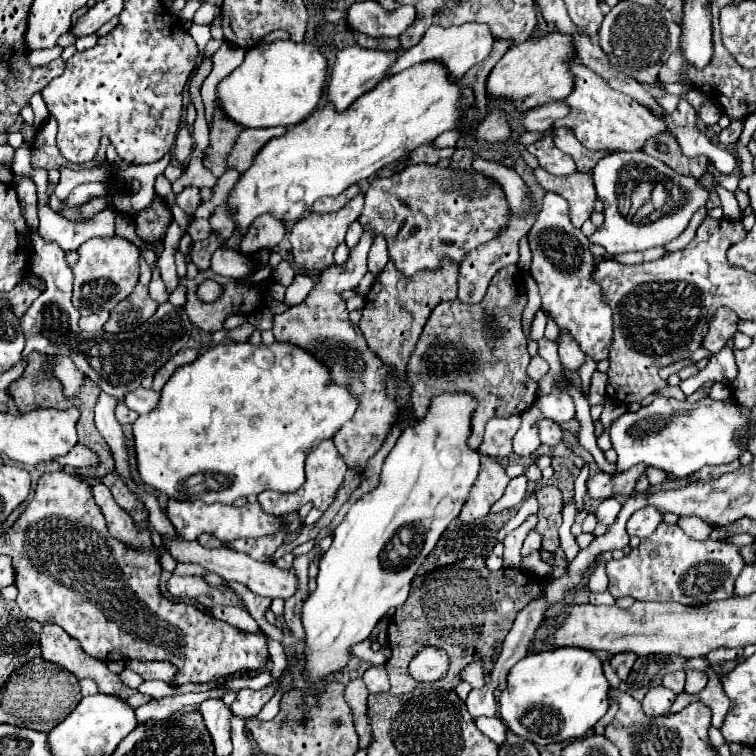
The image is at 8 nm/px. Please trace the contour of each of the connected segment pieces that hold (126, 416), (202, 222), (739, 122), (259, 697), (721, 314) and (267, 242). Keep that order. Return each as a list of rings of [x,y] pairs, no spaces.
[[[119,401],[119,405],[117,405],[117,409],[115,409],[115,415],[117,415],[117,421],[121,423],[121,425],[131,425],[133,423],[133,419],[137,417],[137,413],[135,411],[131,411],[131,409],[127,409],[127,405],[123,403],[123,401]]]
[[[195,217],[187,229],[187,233],[191,235],[191,243],[199,241],[199,239],[205,239],[209,237],[211,233],[211,227],[209,227],[209,219]]]
[[[733,119],[731,125],[719,133],[719,143],[723,143],[723,145],[737,143],[741,131],[743,131],[743,119]]]
[[[269,685],[261,691],[253,691],[253,689],[241,689],[237,693],[237,699],[233,701],[231,705],[231,713],[235,717],[241,717],[241,719],[247,719],[247,717],[255,717],[263,705],[275,695],[275,687]]]
[[[719,309],[711,321],[709,321],[709,331],[703,339],[703,347],[709,349],[711,353],[721,351],[725,343],[731,339],[731,335],[737,333],[737,321],[739,317],[731,309]]]
[[[257,217],[247,231],[247,237],[241,239],[241,253],[253,255],[261,249],[273,249],[285,235],[285,225],[281,221],[275,221],[273,217]]]

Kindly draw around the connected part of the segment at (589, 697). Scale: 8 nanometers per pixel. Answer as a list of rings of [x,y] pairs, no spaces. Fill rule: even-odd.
[[[557,647],[549,651],[539,651],[535,655],[527,655],[513,665],[513,669],[507,675],[507,689],[499,695],[499,715],[515,735],[535,743],[537,747],[545,747],[557,741],[573,741],[585,737],[595,727],[595,723],[607,713],[607,691],[609,683],[603,675],[601,661],[593,653],[587,653],[587,649]]]

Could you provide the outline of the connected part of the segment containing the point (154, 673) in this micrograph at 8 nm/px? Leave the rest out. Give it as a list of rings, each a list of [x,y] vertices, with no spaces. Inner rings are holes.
[[[125,661],[125,667],[133,669],[135,673],[139,673],[145,681],[149,679],[159,679],[159,681],[165,681],[169,687],[177,687],[173,685],[173,679],[177,677],[179,669],[167,661]]]

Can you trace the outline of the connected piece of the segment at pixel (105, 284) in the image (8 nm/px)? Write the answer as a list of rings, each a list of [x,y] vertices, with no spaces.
[[[93,237],[77,249],[77,255],[79,255],[77,263],[71,267],[71,271],[73,271],[73,297],[71,297],[71,301],[79,309],[81,315],[111,311],[119,301],[129,297],[131,291],[135,289],[135,285],[139,281],[139,249],[131,241],[127,241],[123,237]]]

